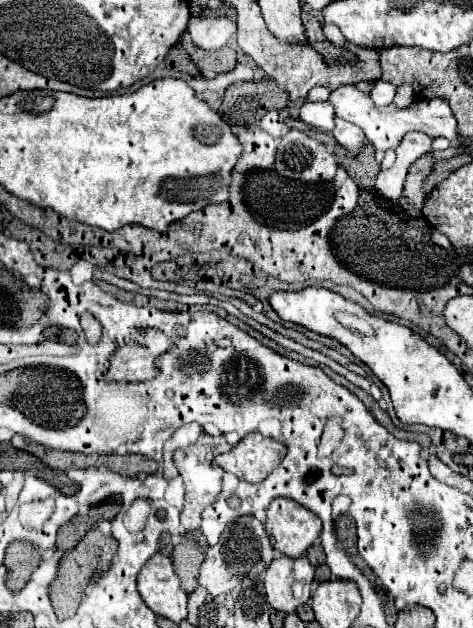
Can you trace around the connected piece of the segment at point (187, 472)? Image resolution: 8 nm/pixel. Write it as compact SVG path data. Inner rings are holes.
M202 434L200 440L196 440L196 444L188 446L188 448L182 448L182 450L176 450L174 452L174 464L184 480L184 486L186 486L186 504L182 508L182 514L180 514L180 522L186 530L196 530L200 528L200 514L206 506L210 506L218 494L220 494L220 484L222 484L222 474L224 470L220 466L214 466L212 460L216 454L222 454L222 452L228 452L232 446L226 442L224 436L208 436L208 434Z

